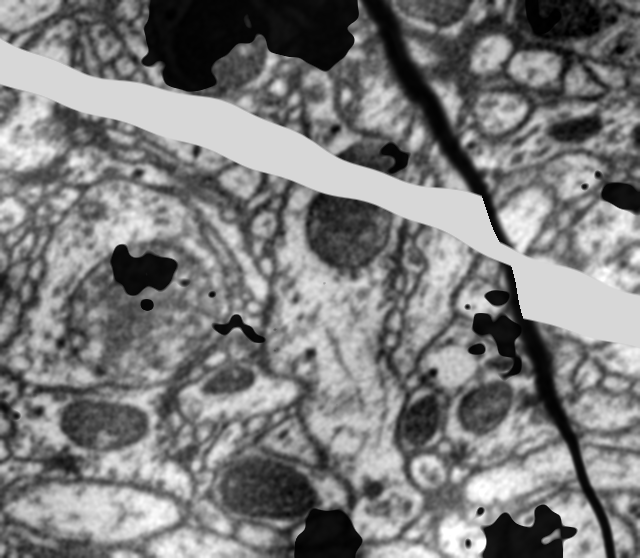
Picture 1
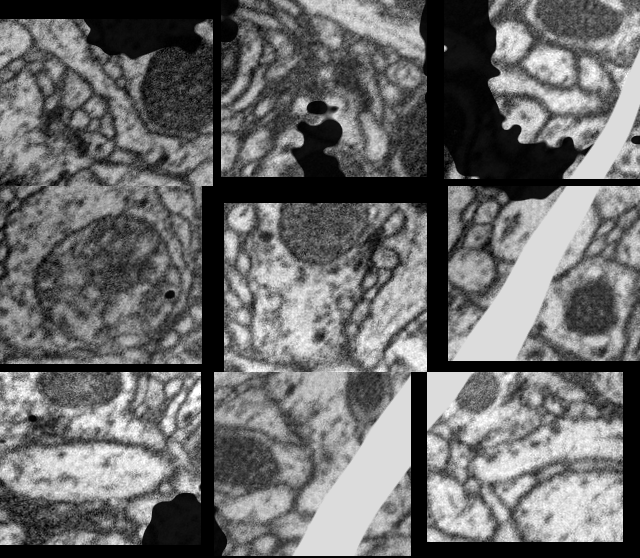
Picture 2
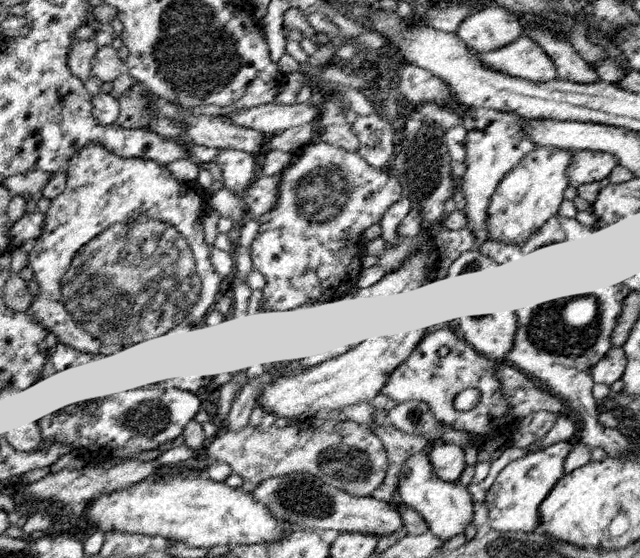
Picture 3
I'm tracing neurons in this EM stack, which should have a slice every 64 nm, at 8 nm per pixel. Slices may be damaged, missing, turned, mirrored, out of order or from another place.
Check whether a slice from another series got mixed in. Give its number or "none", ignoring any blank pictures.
none

